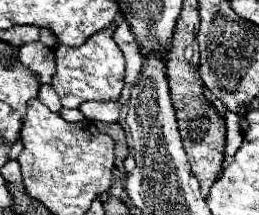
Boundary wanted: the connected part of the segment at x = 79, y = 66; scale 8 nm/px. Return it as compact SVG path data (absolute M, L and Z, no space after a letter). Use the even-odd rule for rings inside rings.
M106 28L92 34L82 46L56 46L56 74L52 88L60 96L64 108L78 108L86 100L114 100L124 86L124 56L112 38L114 30Z

